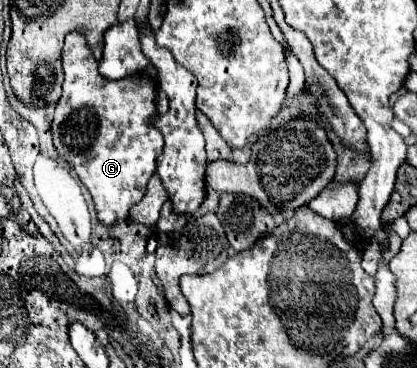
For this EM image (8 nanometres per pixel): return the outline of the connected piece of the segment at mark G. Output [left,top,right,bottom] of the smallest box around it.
[51,32,163,226]

